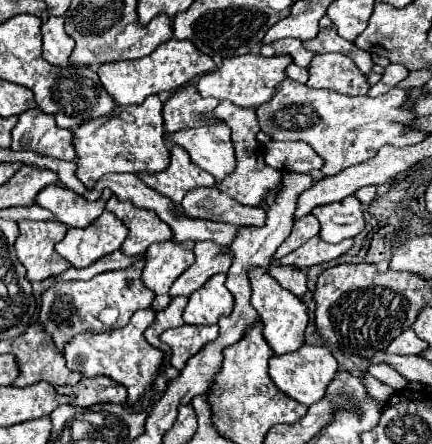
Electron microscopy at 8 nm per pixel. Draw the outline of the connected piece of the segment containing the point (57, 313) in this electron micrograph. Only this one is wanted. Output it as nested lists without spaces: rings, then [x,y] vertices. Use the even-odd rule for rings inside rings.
[[[138,259],[126,269],[106,271],[90,281],[56,281],[48,291],[44,291],[38,321],[44,325],[46,333],[52,335],[56,347],[62,351],[64,343],[76,333],[102,333],[124,327],[138,309],[150,307],[154,293],[140,279],[142,265],[144,261]]]

